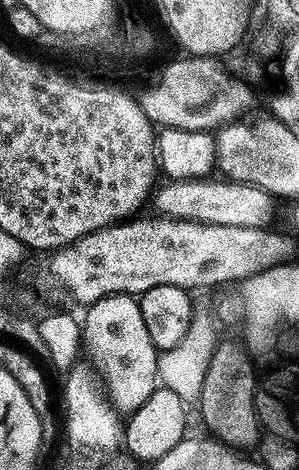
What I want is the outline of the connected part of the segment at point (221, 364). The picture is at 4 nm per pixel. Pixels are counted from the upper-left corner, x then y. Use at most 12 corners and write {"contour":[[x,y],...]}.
{"contour":[[221,340],[198,408],[216,440],[252,451],[262,440],[258,373],[239,340]]}

